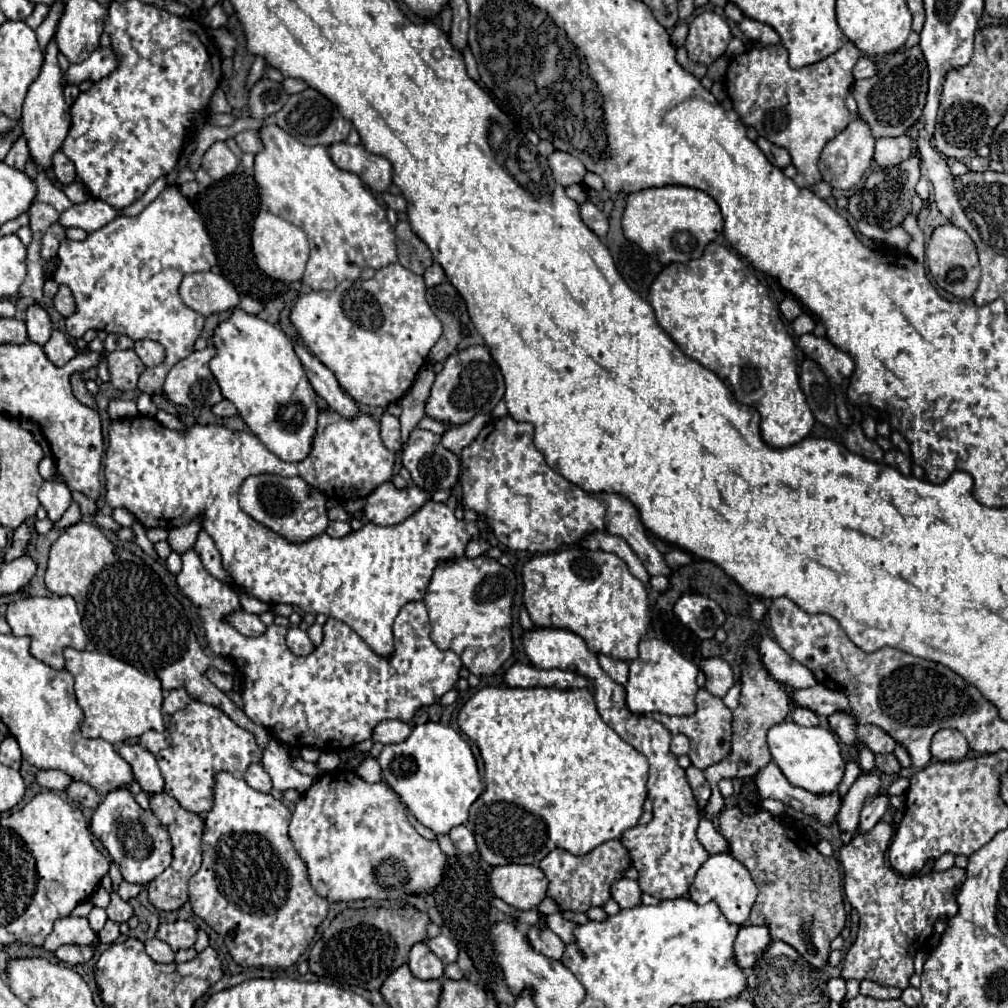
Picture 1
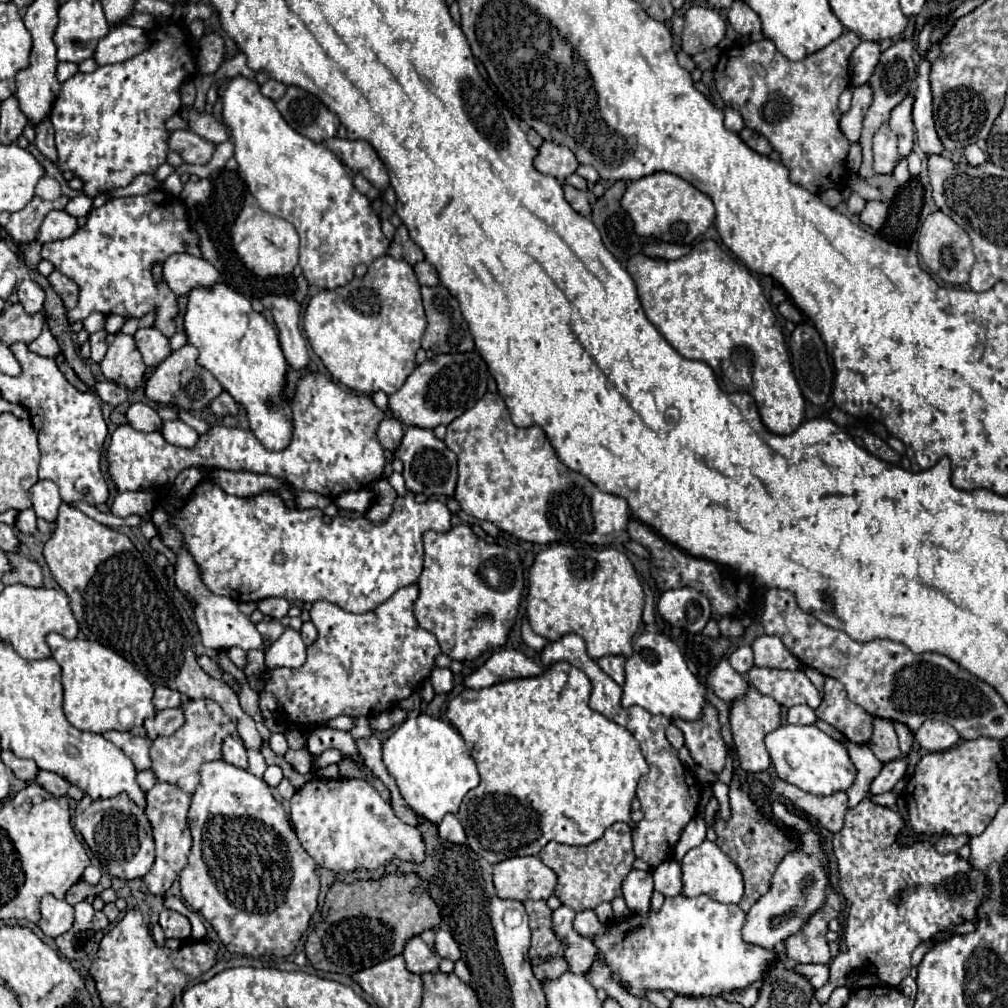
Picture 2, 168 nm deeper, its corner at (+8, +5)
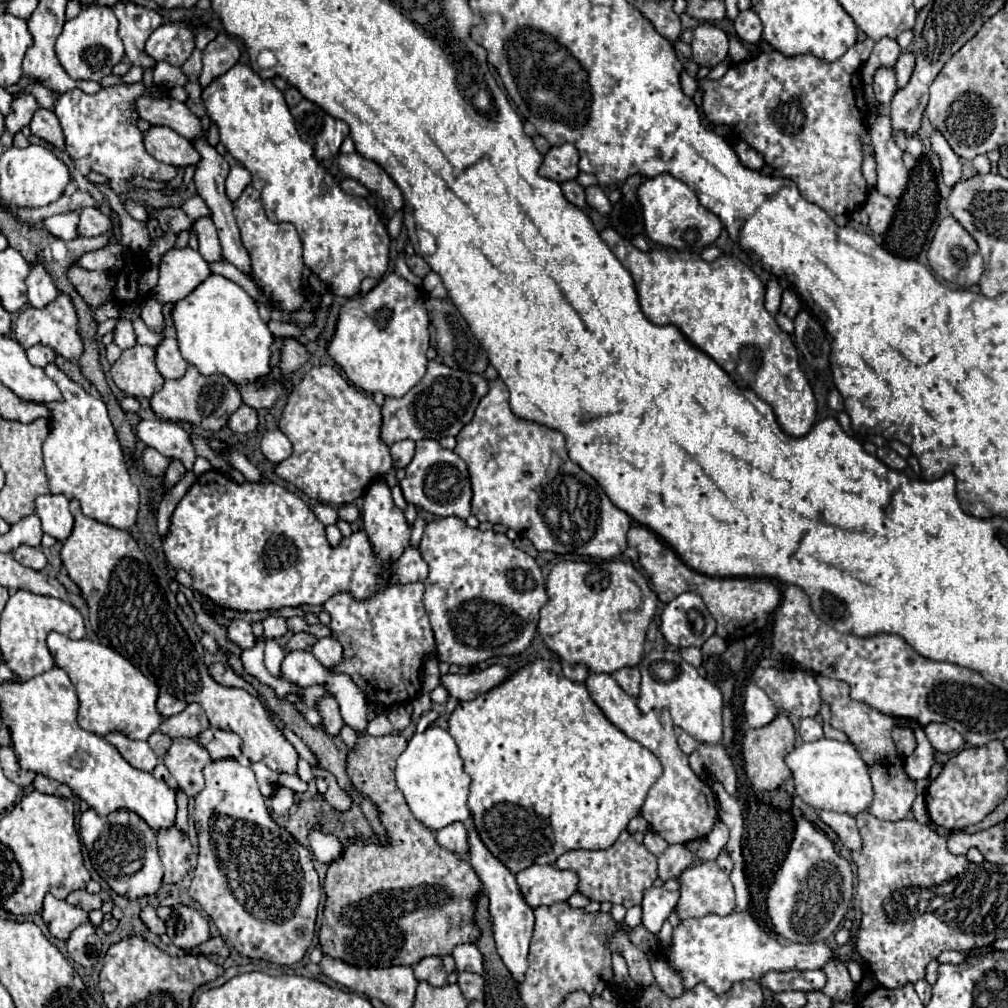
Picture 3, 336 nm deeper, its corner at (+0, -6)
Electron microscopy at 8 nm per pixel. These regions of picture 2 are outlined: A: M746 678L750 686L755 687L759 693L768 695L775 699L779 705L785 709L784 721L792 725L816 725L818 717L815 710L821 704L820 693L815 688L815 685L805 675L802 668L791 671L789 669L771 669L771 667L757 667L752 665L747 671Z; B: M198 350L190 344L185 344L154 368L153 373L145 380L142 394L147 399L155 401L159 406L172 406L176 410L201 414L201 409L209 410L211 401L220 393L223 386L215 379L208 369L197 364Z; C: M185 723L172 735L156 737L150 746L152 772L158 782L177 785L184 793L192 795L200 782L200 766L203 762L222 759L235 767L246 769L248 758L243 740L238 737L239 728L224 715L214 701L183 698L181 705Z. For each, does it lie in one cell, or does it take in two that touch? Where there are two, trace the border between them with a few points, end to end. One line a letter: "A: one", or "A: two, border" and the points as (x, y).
A: two, border (785, 709), (797, 704), (807, 704), (813, 709)
B: one
C: two, border (237, 736), (229, 735), (221, 743), (220, 755), (222, 757)

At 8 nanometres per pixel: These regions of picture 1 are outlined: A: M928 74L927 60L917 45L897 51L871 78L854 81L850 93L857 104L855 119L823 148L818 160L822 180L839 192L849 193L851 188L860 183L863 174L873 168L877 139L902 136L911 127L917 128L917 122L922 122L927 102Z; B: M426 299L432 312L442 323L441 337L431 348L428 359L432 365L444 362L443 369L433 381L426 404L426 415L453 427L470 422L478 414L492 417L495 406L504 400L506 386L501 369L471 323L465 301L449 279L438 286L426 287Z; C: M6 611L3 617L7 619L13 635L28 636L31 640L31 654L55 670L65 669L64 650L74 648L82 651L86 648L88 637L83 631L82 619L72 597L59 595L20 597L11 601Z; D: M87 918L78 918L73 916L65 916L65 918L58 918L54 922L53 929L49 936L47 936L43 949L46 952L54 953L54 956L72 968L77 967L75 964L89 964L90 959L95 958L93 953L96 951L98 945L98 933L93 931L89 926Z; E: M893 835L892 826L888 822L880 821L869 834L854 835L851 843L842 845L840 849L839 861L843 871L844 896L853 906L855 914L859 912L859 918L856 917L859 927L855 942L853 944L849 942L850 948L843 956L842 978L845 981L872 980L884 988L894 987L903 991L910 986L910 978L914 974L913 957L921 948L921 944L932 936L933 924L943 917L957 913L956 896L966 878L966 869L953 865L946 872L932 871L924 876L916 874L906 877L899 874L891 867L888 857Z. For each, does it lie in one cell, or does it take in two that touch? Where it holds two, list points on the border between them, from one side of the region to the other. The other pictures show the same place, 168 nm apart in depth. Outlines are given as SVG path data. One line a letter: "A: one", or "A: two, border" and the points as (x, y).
A: two, border (855, 116), (857, 115), (867, 124), (872, 137), (876, 140)
B: two, border (483, 344), (469, 345), (465, 349), (451, 353), (444, 361)
C: one
D: two, border (96, 946), (64, 944), (53, 952)
E: one

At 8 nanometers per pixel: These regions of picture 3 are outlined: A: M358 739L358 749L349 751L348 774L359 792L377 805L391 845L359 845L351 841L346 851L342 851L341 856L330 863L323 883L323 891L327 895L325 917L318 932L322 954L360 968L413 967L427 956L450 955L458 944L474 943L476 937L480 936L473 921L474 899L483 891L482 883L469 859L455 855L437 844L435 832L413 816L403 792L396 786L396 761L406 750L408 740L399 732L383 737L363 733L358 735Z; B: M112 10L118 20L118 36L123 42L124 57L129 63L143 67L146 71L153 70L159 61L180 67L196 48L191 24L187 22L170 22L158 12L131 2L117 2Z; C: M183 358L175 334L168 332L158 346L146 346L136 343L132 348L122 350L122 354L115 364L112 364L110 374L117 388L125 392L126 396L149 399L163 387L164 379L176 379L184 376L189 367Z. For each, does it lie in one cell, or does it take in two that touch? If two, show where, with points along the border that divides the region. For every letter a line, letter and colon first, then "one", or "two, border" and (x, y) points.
A: one
B: two, border (170, 22), (159, 25), (147, 37), (143, 45), (143, 52), (156, 61)
C: two, border (155, 347), (155, 367), (164, 378)

